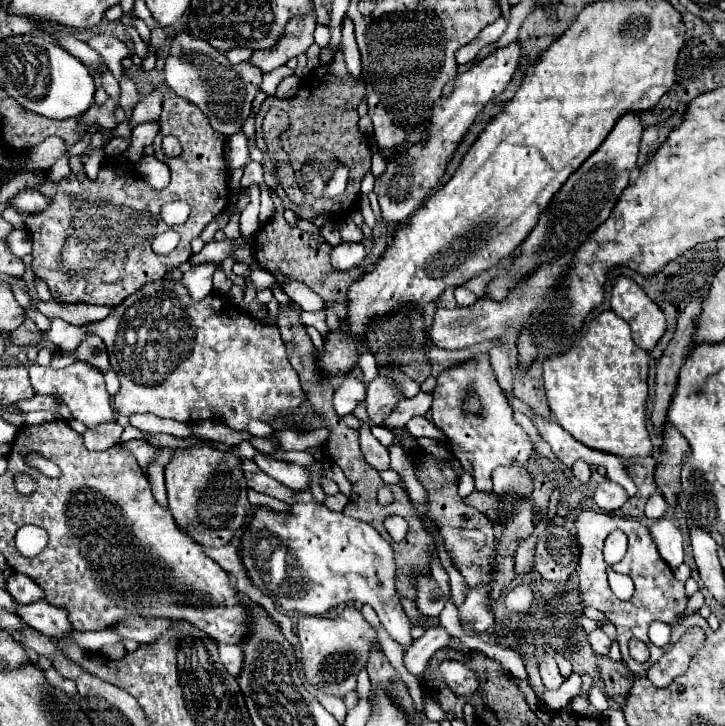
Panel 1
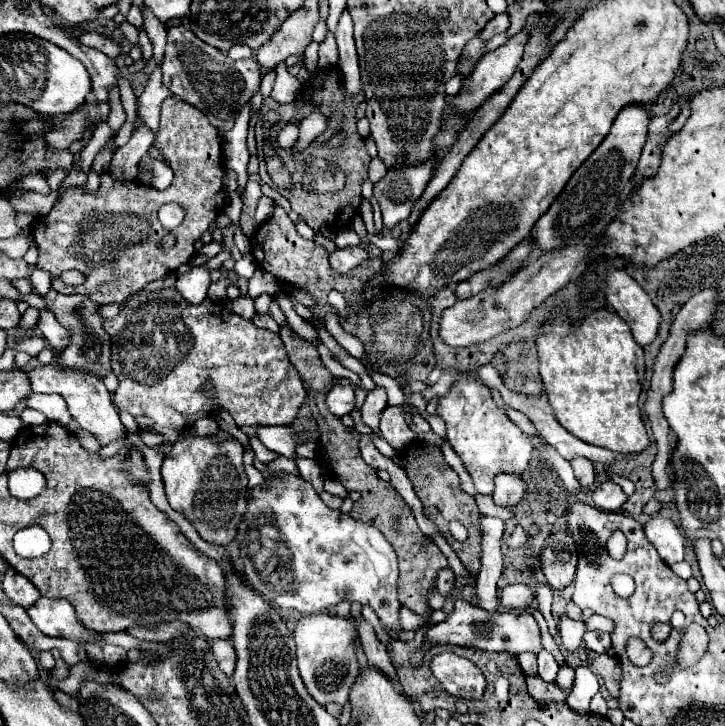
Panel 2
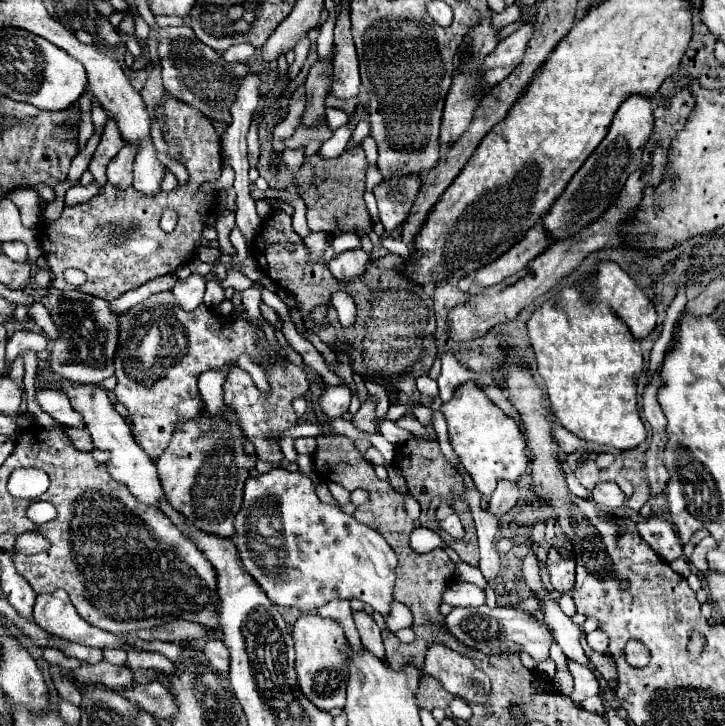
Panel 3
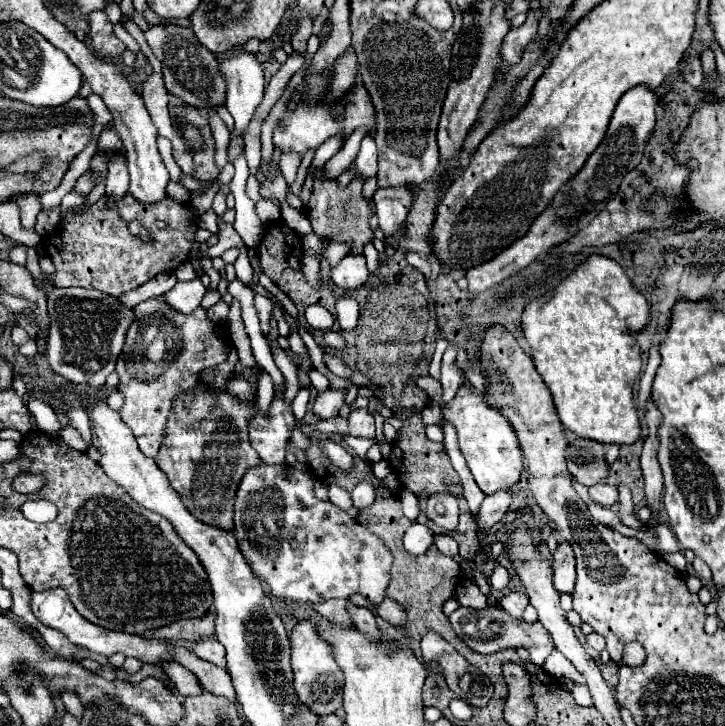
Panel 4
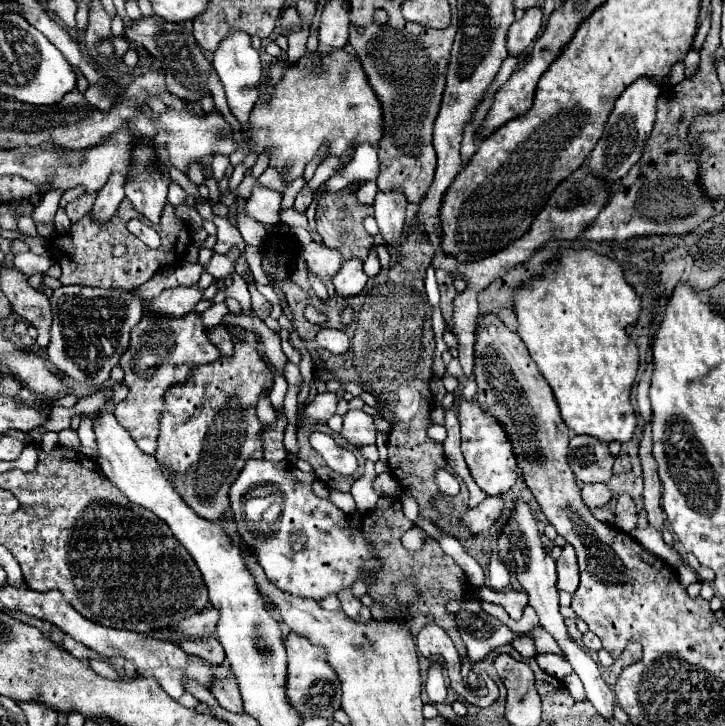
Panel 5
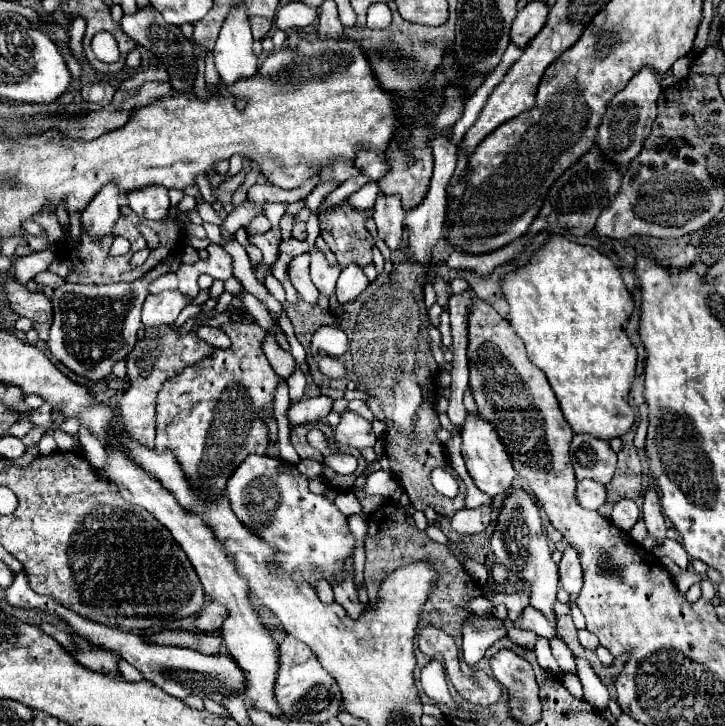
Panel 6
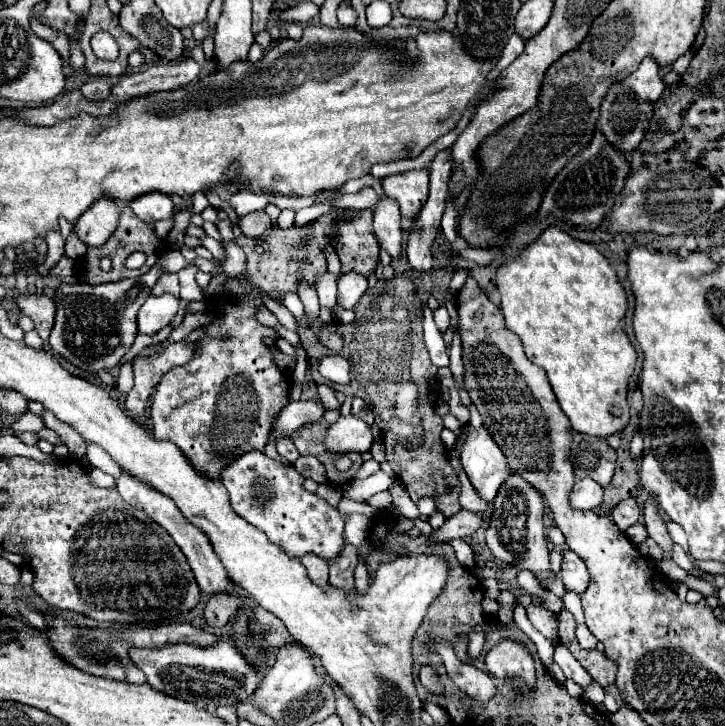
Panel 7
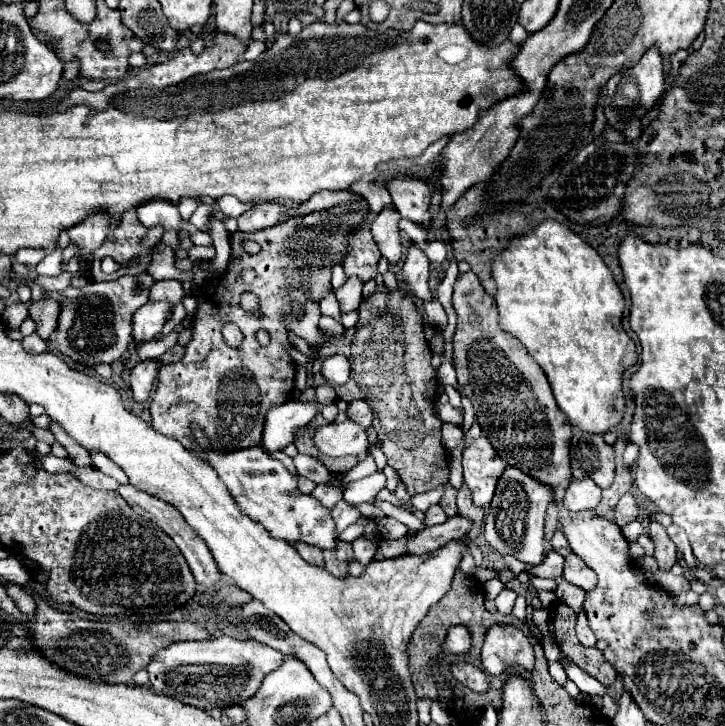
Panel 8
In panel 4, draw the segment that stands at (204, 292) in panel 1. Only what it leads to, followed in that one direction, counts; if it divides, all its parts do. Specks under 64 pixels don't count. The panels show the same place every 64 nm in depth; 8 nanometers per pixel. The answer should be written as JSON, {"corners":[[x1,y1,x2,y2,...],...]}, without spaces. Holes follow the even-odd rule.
{"corners":[[194,278,190,282,178,282,166,294,166,302,172,304,172,308,176,308,178,312,190,314,200,306,202,296,204,296,204,284,200,282,200,278]]}

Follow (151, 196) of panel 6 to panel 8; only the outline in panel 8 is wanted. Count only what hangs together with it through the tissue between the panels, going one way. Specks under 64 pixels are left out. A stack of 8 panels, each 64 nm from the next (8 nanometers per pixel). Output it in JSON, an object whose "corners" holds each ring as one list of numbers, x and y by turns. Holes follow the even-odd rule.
{"corners":[[152,200,152,204,144,204,144,208,138,208,136,214,146,228,154,226,162,226,166,230,180,228,180,230,190,230,194,234,194,226,180,218,178,208,174,204,164,204,164,200]]}

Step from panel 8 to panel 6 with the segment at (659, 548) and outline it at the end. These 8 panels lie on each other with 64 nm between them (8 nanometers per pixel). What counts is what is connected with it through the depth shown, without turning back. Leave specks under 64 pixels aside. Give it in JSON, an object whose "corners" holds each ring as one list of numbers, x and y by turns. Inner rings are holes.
{"corners":[[648,486,646,488,646,494,644,494,644,506,642,506,642,518,646,522,646,528,648,532,658,540,658,542,664,542,666,538,666,518,660,510,660,502,658,502,658,492,656,488]]}

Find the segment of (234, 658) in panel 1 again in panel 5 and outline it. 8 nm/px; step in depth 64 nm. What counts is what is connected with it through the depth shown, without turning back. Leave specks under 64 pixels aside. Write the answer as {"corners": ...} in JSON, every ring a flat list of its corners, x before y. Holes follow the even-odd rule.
{"corners":[[196,638,196,640,182,640,180,648,190,656,200,656,212,664,224,664,224,648,216,638]]}

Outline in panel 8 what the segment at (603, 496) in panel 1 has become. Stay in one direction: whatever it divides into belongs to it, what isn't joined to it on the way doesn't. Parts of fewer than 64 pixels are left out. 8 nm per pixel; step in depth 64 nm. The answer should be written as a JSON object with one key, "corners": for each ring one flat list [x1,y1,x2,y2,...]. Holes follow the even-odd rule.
{"corners":[[574,480,564,496,564,506,572,512,580,510,592,510,598,506,602,498,602,490,592,484,592,480]]}

